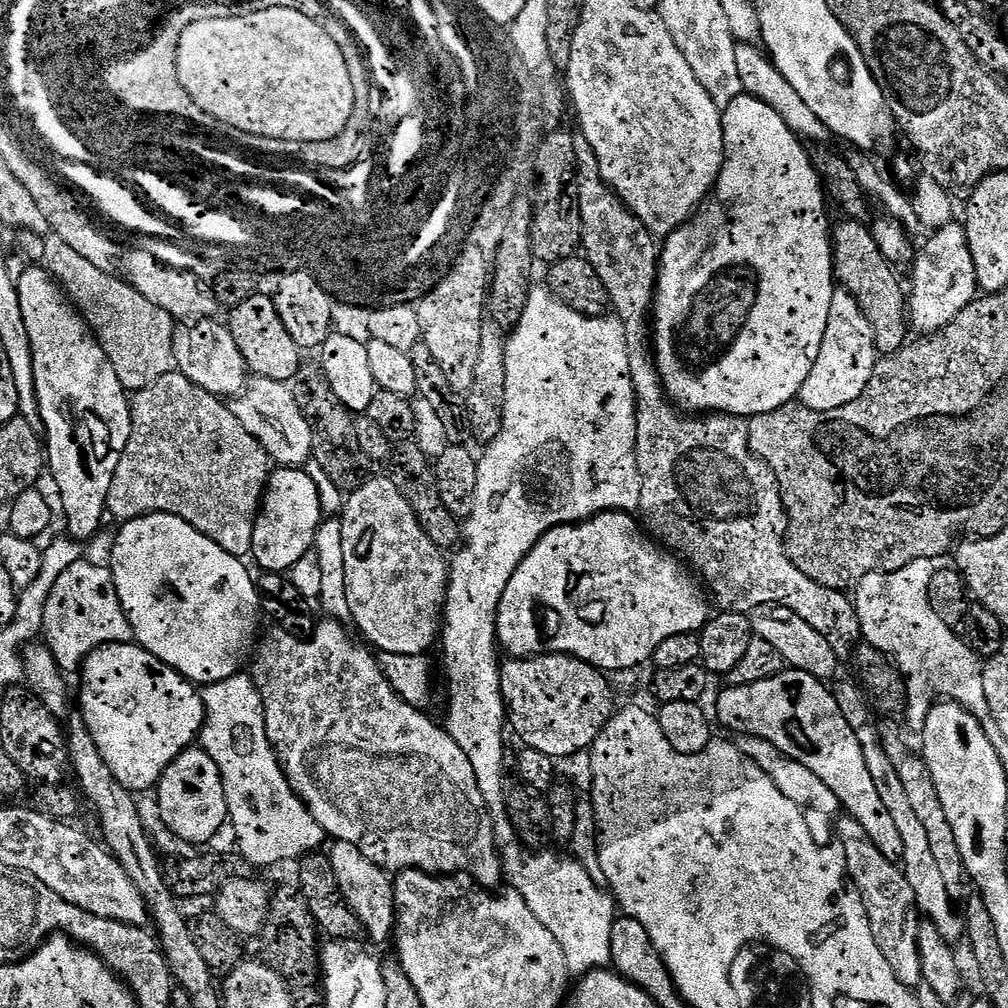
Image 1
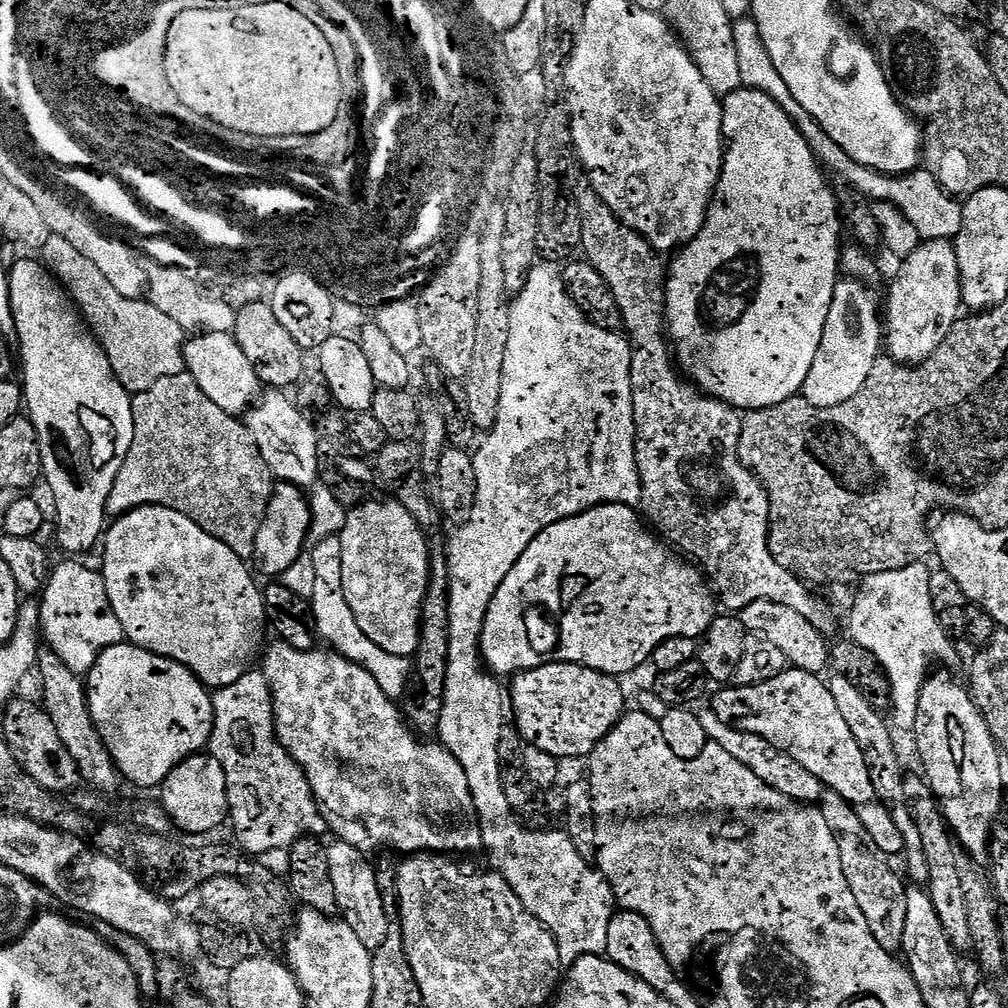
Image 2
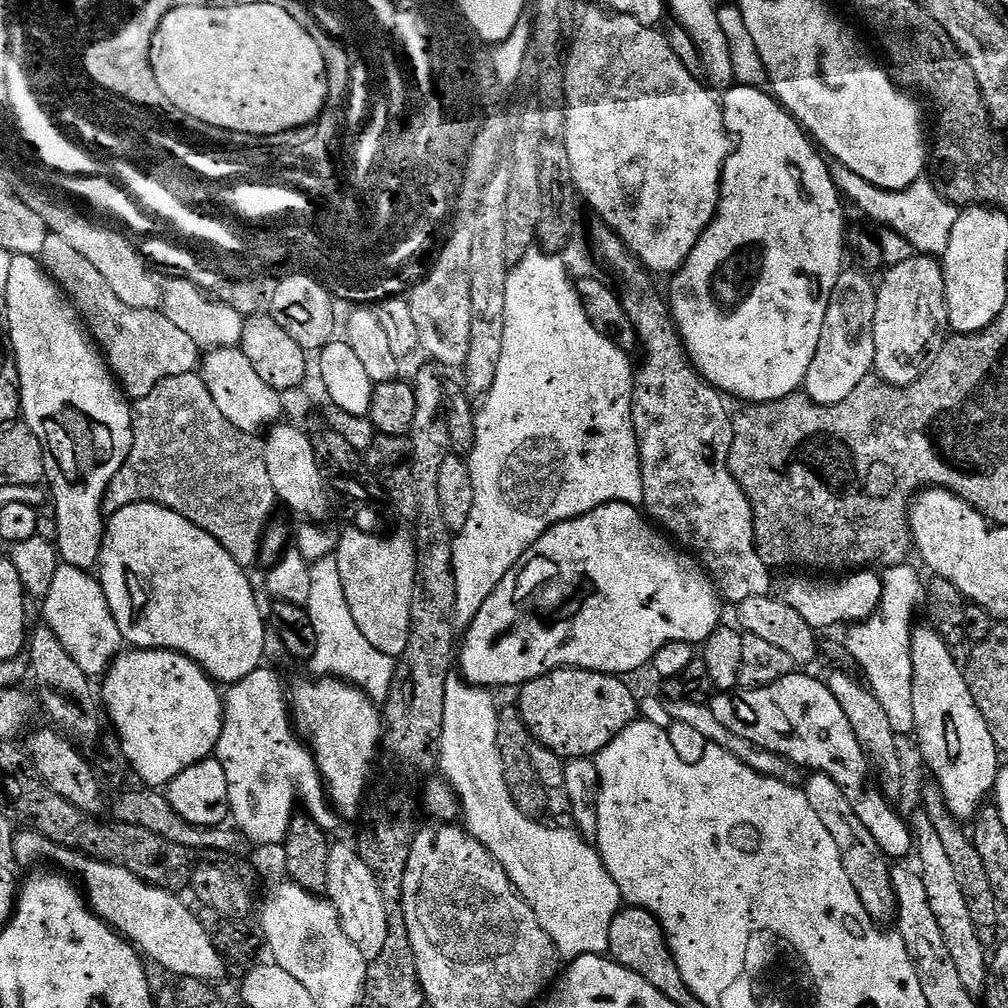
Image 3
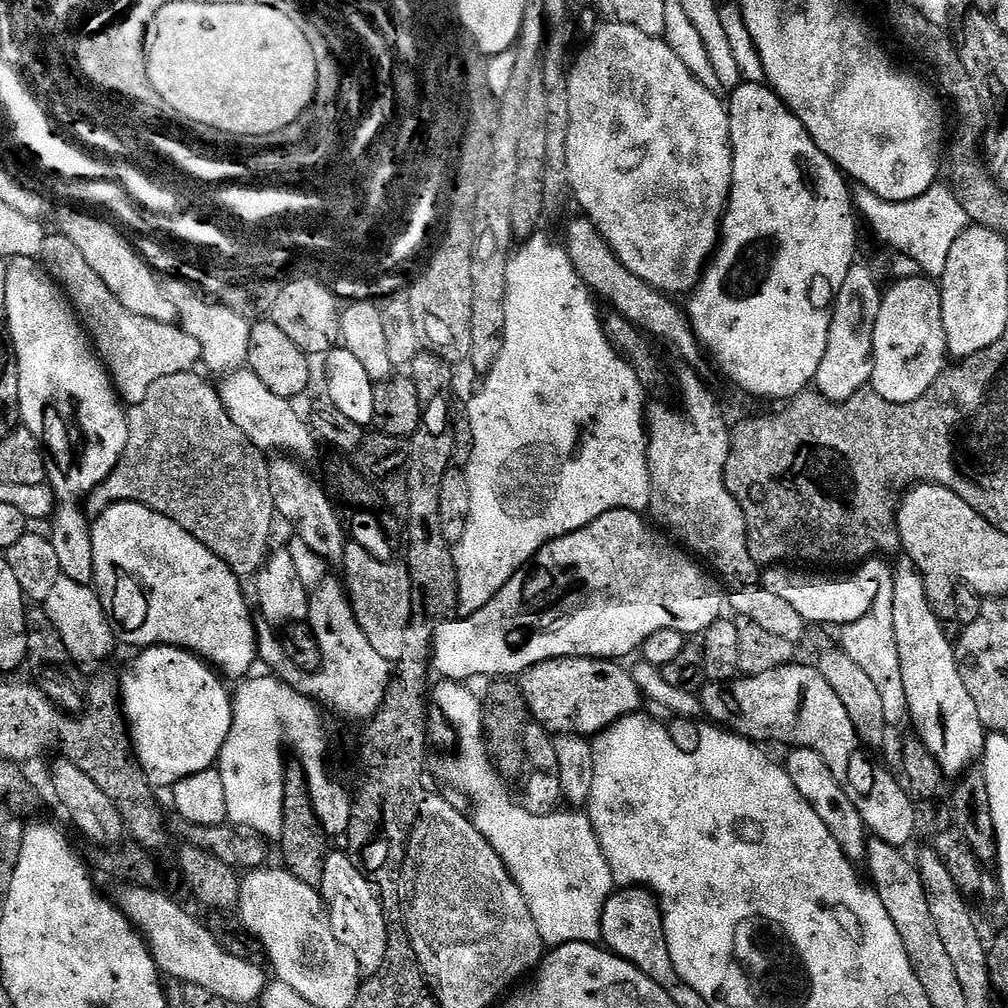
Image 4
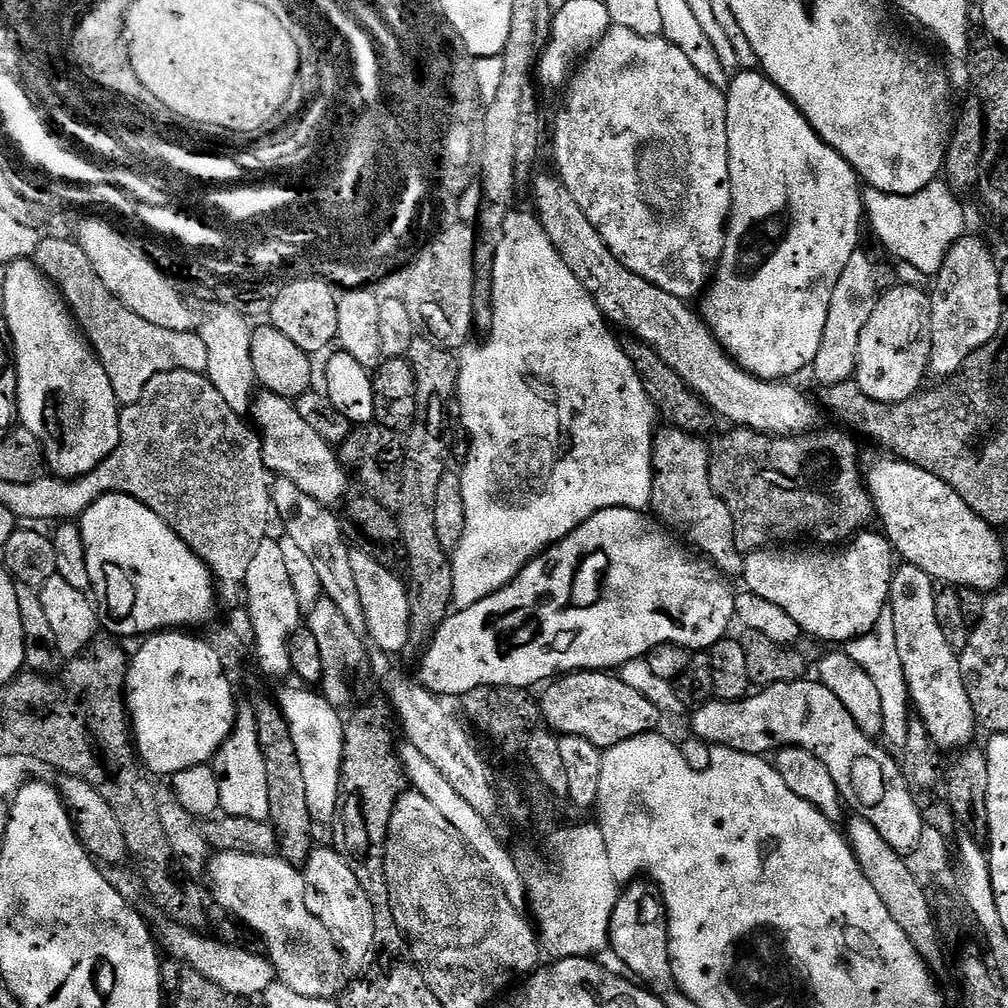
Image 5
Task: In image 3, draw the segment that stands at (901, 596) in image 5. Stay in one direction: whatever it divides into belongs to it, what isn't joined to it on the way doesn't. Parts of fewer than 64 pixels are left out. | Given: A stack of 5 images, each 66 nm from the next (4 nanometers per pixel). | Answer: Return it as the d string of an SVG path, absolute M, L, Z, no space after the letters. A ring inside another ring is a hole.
M917 627L913 631L914 736L920 739L920 752L932 771L931 779L942 790L948 808L961 822L968 822L993 795L1002 767L1002 753L970 694L961 661L956 661L952 652L935 628Z

